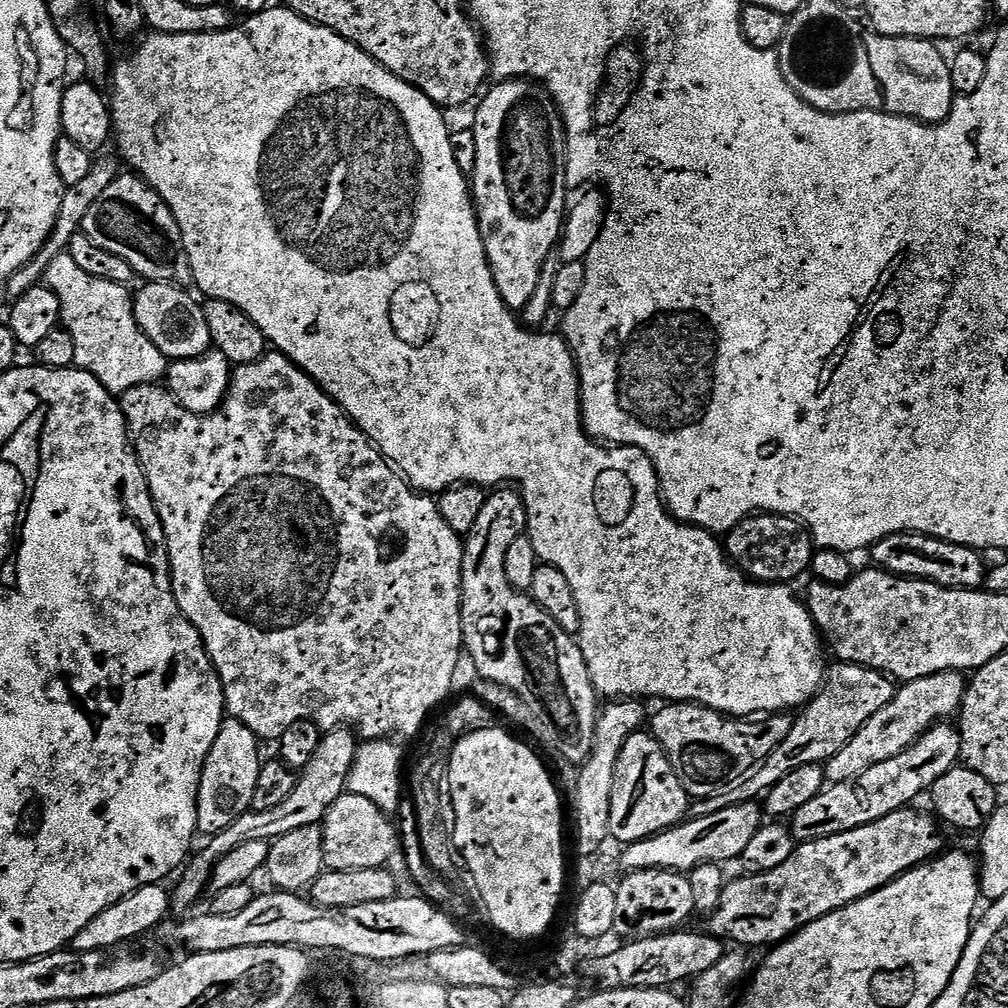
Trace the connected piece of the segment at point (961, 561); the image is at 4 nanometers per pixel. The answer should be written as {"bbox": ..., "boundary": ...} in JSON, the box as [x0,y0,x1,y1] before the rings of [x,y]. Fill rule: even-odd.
{"bbox":[871,533,987,590],"boundary":[[[900,533],[886,537],[873,545],[871,560],[881,569],[908,578],[931,580],[944,588],[967,588],[978,590],[985,585],[987,566],[977,549],[946,543],[920,533]]]}

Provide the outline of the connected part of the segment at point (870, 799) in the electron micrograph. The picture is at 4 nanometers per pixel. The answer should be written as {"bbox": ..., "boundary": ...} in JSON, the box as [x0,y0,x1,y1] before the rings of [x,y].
{"bbox":[790,734,941,841],"boundary":[[[925,734],[902,754],[886,762],[876,763],[863,774],[845,783],[832,784],[817,794],[812,801],[797,810],[791,817],[790,829],[797,841],[817,840],[846,830],[869,825],[880,817],[901,811],[923,791],[929,791],[938,780],[941,767],[932,748],[931,735]]]}

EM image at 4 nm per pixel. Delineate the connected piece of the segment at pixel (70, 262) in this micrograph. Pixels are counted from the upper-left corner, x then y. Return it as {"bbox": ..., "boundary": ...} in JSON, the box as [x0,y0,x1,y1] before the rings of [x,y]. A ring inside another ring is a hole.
{"bbox":[42,255,170,394],"boundary":[[[70,255],[54,258],[42,280],[60,303],[59,319],[74,340],[75,367],[94,374],[113,394],[163,381],[170,361],[138,326],[133,293],[123,284],[92,276]]]}

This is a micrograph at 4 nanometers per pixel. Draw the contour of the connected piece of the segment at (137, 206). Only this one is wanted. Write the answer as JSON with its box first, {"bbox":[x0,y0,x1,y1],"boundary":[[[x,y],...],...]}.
{"bbox":[82,174,192,286],"boundary":[[[120,174],[85,216],[82,232],[93,249],[124,259],[135,275],[148,282],[175,282],[184,286],[192,280],[192,267],[184,252],[178,222],[159,194],[135,174]]]}

